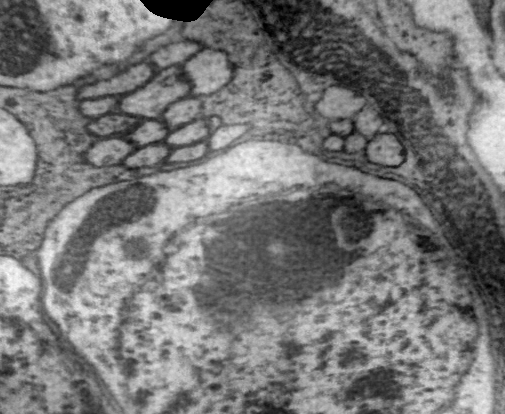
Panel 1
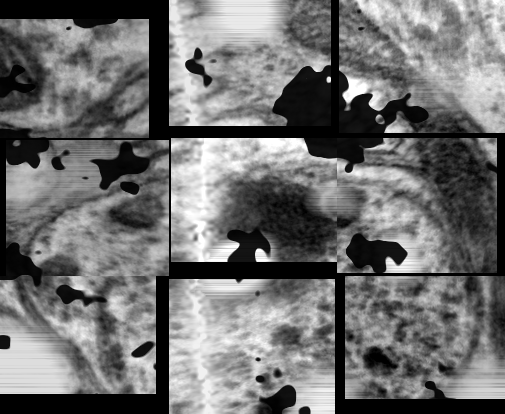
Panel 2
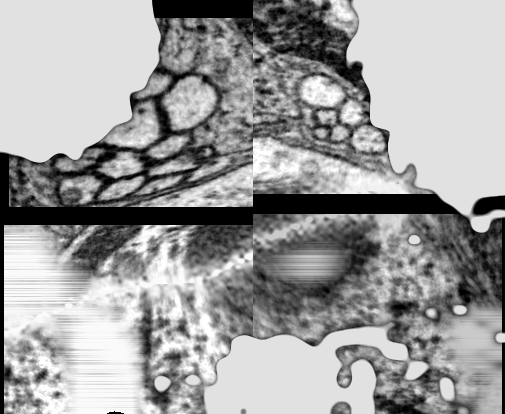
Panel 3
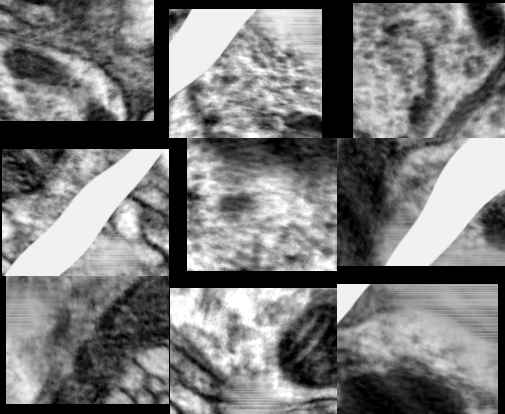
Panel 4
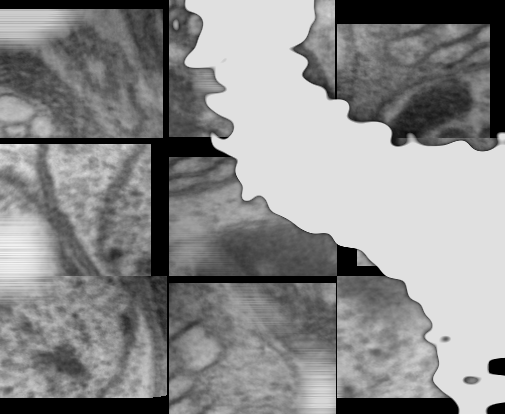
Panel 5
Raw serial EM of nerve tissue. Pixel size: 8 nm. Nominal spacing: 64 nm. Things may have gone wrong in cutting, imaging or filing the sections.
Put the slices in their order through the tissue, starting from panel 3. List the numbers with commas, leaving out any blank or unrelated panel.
3, 5, 1, 4, 2

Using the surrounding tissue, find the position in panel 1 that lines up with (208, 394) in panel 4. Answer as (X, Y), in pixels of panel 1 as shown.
(134, 87)

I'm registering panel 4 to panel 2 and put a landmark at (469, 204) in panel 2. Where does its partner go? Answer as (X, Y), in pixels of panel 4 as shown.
(357, 193)

